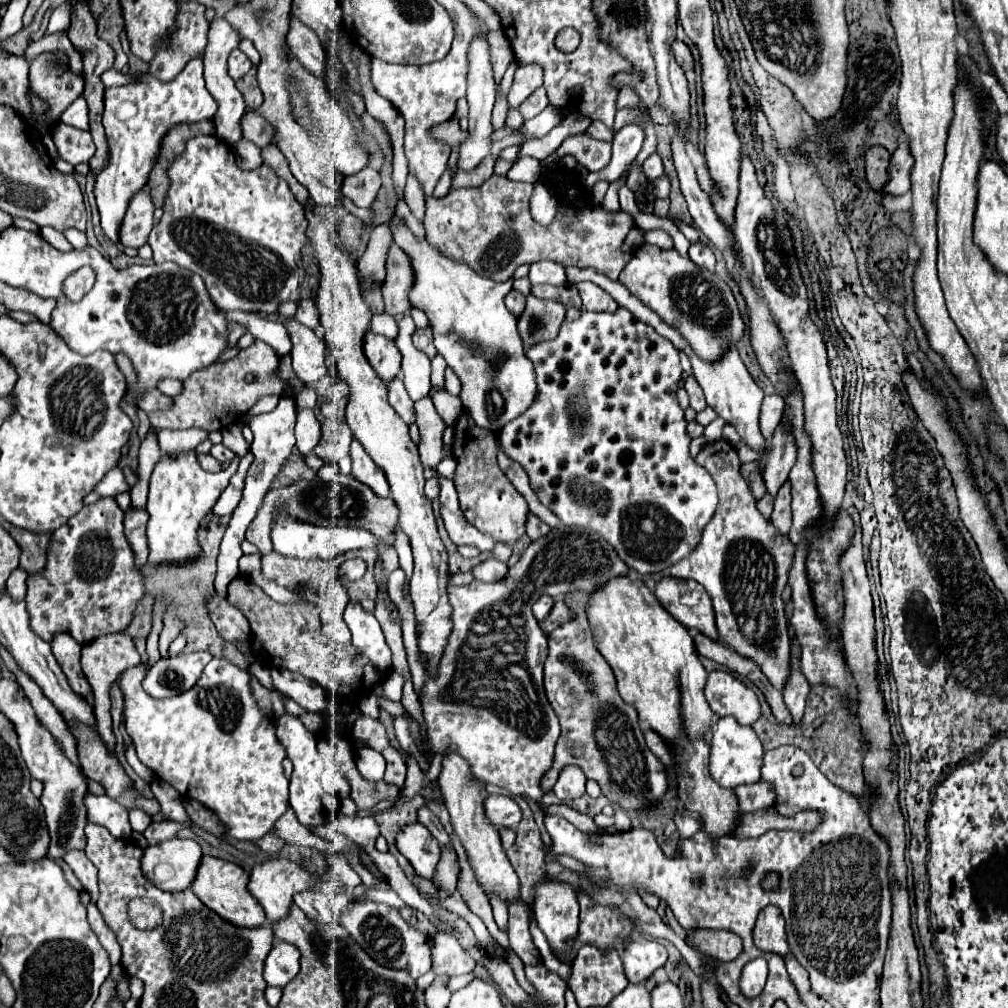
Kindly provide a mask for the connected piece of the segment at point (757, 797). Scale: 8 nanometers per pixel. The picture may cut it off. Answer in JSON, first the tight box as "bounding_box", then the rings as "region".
{"bounding_box":[736,779,776,813],"region":[[[760,779],[752,785],[738,785],[736,795],[740,801],[742,813],[752,813],[756,809],[768,809],[774,805],[774,799],[776,799],[774,789],[764,779]]]}

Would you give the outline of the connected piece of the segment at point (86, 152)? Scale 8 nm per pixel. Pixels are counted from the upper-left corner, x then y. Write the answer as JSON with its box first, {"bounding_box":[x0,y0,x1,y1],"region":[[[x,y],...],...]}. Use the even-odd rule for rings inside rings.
{"bounding_box":[52,123,94,165],"region":[[[58,123],[52,127],[52,139],[60,159],[68,161],[70,165],[88,163],[90,157],[94,155],[94,141],[90,131],[82,131],[66,123]]]}

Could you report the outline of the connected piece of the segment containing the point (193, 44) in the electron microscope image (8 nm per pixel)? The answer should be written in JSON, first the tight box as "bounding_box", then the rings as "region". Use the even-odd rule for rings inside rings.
{"bounding_box":[150,3,208,81],"region":[[[198,3],[180,5],[180,13],[176,17],[176,33],[168,45],[156,53],[154,61],[150,61],[150,73],[154,77],[160,81],[172,81],[190,59],[204,53],[208,35],[208,21],[204,11],[206,7]]]}

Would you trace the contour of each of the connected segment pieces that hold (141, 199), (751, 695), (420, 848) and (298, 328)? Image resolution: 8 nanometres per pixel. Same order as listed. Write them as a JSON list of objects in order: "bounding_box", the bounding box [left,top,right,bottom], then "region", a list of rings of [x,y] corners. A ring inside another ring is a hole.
[{"bounding_box":[120,185,154,247],"region":[[[144,185],[140,193],[132,197],[132,203],[128,203],[128,209],[124,213],[122,225],[120,225],[120,243],[124,247],[142,247],[148,241],[148,235],[154,225],[154,203],[150,195],[150,187]]]},{"bounding_box":[706,671,762,725],"region":[[[726,671],[708,675],[706,699],[716,715],[732,715],[740,725],[754,725],[762,715],[756,693]]]},{"bounding_box":[396,823,440,881],"region":[[[410,823],[402,827],[396,835],[396,847],[410,861],[418,877],[428,881],[434,879],[436,865],[440,861],[440,847],[424,825]]]},{"bounding_box":[286,321,328,383],"region":[[[298,321],[286,323],[286,329],[292,339],[292,367],[296,371],[296,377],[302,383],[314,383],[322,379],[328,369],[324,365],[324,355],[326,355],[326,345],[320,337],[314,335],[312,329],[304,327]]]}]

